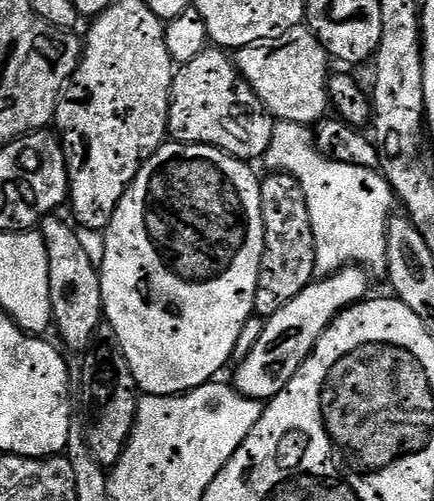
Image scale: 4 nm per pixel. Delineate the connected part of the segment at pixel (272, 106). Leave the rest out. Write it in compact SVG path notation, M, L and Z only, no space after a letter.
M300 27L277 39L265 39L234 50L233 60L272 118L314 126L329 113L329 54L310 27Z

